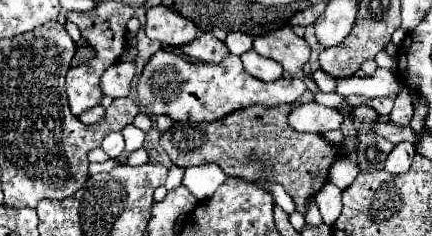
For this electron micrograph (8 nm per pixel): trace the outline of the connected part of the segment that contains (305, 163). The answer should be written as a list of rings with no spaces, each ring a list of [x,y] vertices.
[[[282,104],[276,108],[248,106],[216,122],[174,122],[160,136],[160,144],[170,156],[170,160],[180,168],[214,162],[228,176],[240,178],[248,176],[248,172],[252,170],[252,158],[264,158],[264,162],[272,162],[272,170],[276,170],[274,180],[286,184],[286,192],[292,196],[296,210],[304,214],[306,198],[312,198],[328,180],[328,170],[334,158],[338,156],[338,148],[326,142],[322,136],[308,136],[292,130],[288,126],[288,114],[294,110],[294,106],[296,104]]]

